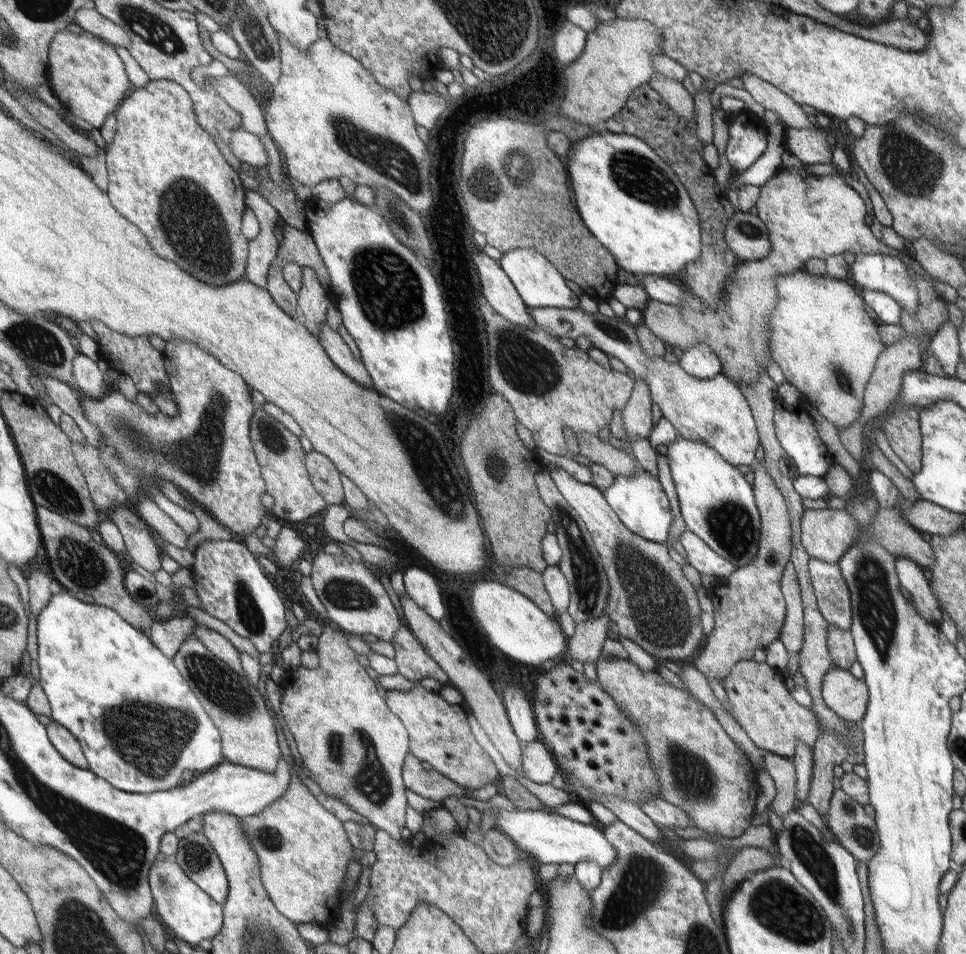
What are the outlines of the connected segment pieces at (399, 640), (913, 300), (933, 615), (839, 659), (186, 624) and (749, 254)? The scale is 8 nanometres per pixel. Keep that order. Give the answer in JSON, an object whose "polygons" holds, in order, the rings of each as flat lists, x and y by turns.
{"polygons":[[[399,625,397,632,391,637,390,643,394,648,395,664,398,673,407,680,418,681,432,678,441,684,447,682,446,672,427,654,418,643,418,639,404,625]],[[884,254,855,255,846,279,862,290,883,292,898,302,907,315,917,309,917,288,899,258]],[[899,557,895,563,900,585,911,594,916,611,928,622,939,623,941,611,938,602,932,595,930,586,921,572,921,567,907,557]],[[830,625,826,628,826,647,833,666,847,671,856,660,856,652,850,630]],[[187,616,185,618,170,617,166,621,155,621,151,625,151,644,171,660,177,652,184,637,194,632,197,621]],[[747,211,733,212,726,222,723,236,727,248,734,253,739,262,759,260,770,249,765,224,757,215]]]}

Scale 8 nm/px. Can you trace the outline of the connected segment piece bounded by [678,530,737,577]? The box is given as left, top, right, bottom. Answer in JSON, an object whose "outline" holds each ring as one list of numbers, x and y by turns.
{"outline":[[686,530,678,541,684,548,686,562,701,575,729,577,737,568,731,561,719,556,695,533]]}

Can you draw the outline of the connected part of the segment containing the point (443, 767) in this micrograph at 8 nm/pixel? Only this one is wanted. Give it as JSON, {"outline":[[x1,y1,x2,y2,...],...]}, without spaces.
{"outline":[[420,684,408,692,384,690,384,699,391,712,406,725,407,732,410,733,411,755,417,760,426,763,457,786,474,791,497,778,497,770,493,768,491,758,469,734,465,710,461,716,463,720,459,720,459,714,455,714,455,708,460,705,448,704,438,693,429,692,421,688]]}

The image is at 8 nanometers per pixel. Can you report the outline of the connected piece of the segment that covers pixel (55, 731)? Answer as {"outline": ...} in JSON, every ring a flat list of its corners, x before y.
{"outline":[[50,718,48,735,50,736,51,742,70,761,70,764,81,769,89,769,89,761,85,756,81,743,68,728,65,728,65,726]]}

